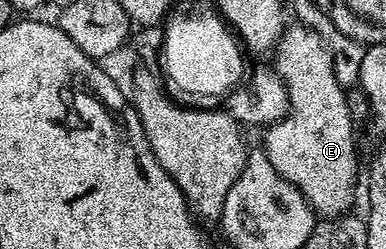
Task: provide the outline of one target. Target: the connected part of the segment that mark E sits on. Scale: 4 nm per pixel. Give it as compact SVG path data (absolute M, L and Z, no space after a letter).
M301 25L285 26L284 35L276 44L274 70L288 90L288 114L278 123L273 123L263 132L262 150L270 157L270 165L286 181L290 181L304 194L313 212L320 217L335 217L345 214L356 191L356 135L352 132L354 120L348 108L345 88L334 75L334 65L324 42L313 31Z

